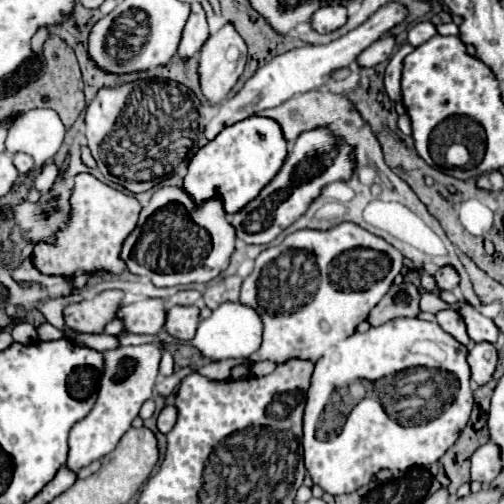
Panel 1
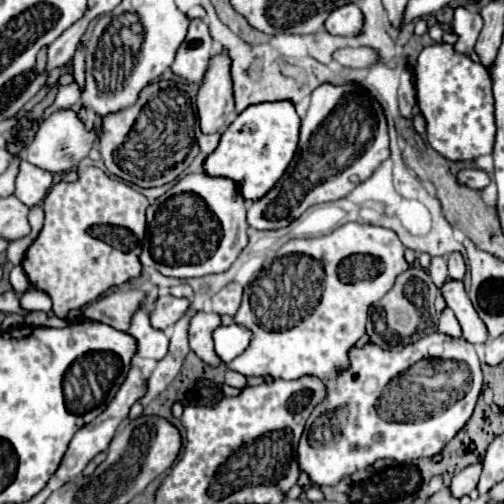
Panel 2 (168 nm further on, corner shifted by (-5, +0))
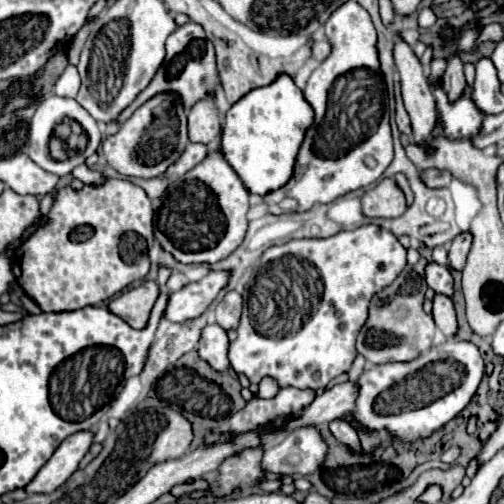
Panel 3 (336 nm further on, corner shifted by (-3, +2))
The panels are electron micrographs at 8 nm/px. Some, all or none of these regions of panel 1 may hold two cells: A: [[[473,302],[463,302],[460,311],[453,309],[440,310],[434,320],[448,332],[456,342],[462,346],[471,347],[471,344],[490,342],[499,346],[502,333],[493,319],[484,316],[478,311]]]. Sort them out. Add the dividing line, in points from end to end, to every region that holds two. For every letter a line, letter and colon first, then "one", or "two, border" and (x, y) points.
A: two, border (459, 311), (458, 313), (464, 320), (468, 337), (472, 343)

